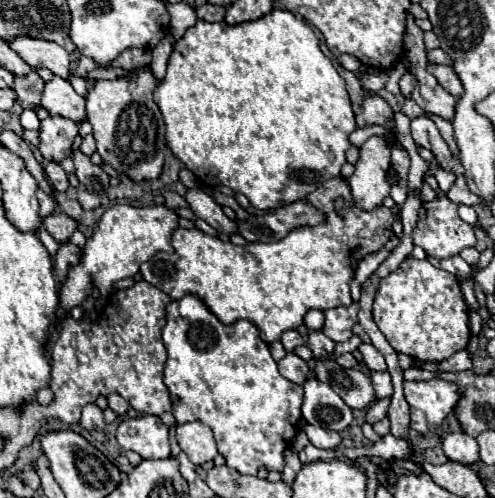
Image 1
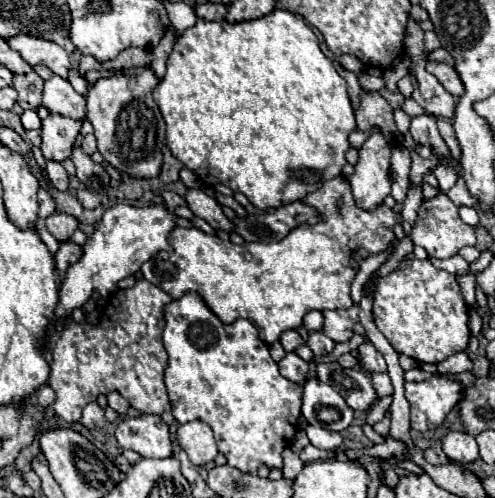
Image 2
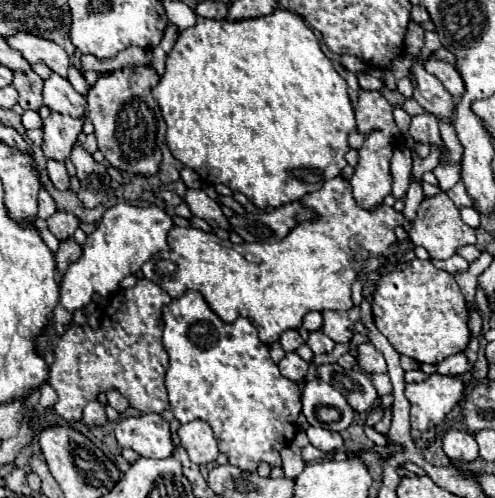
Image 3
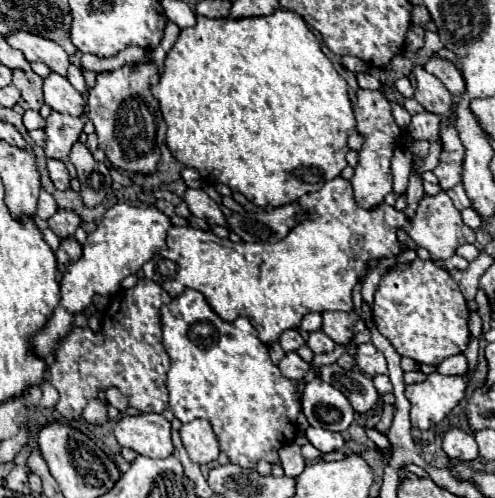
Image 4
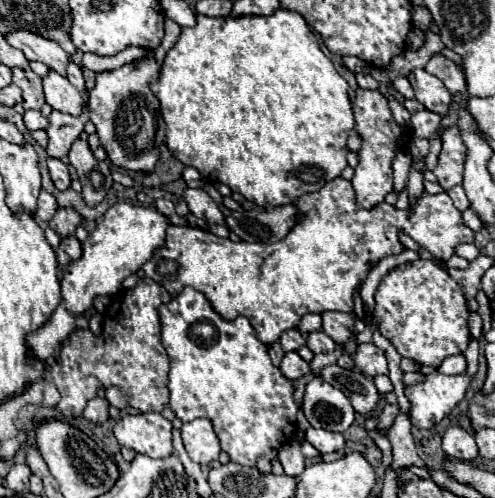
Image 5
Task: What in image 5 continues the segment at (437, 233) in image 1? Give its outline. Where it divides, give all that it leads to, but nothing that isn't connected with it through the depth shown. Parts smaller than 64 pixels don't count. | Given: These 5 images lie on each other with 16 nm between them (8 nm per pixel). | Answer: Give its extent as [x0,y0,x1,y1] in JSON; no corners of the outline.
[142,178,474,344]

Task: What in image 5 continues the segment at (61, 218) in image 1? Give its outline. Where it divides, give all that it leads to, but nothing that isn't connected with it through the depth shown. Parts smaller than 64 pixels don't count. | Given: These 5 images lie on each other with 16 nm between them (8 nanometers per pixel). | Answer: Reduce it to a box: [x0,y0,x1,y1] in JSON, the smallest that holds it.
[52,208,82,238]

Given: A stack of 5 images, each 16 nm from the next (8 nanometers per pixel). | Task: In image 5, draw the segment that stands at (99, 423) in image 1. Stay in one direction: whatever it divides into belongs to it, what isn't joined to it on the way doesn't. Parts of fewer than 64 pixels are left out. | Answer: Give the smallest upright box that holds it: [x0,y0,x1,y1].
[84,398,110,422]

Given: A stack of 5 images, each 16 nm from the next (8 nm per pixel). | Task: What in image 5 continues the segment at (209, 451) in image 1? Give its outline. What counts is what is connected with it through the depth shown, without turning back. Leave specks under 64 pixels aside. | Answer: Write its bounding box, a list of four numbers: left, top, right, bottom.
[180,418,220,464]

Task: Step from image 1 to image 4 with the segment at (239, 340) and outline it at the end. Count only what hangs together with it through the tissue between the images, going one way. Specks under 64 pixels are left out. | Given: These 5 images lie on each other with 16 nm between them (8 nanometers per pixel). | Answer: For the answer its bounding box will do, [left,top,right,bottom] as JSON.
[160,288,300,468]

